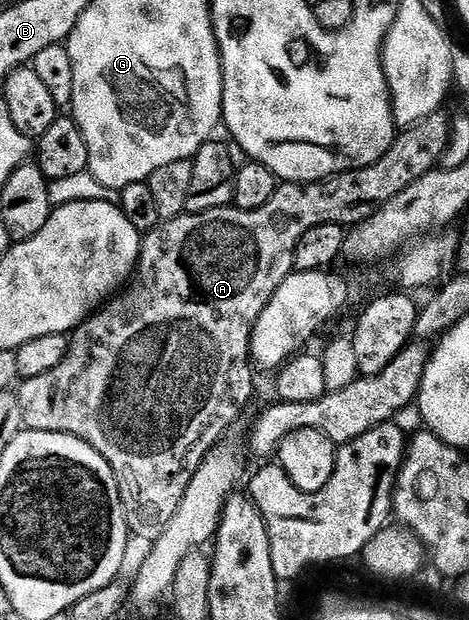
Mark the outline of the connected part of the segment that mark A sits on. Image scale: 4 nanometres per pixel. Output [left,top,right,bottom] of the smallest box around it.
[20,112,451,544]

